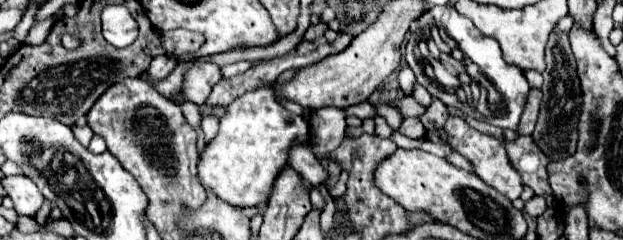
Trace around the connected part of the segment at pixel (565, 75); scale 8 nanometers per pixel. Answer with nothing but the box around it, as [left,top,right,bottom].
[532,28,582,162]

